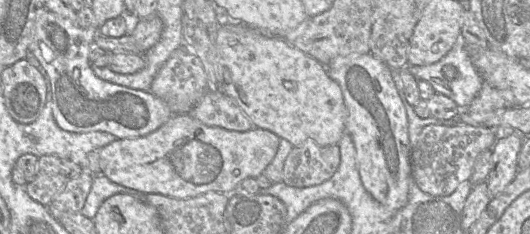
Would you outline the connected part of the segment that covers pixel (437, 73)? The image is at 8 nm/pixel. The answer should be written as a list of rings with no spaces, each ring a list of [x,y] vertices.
[[[459,36],[453,48],[438,62],[407,67],[415,78],[430,83],[436,93],[449,97],[462,110],[482,88],[483,79],[471,61],[469,45],[463,36]]]

